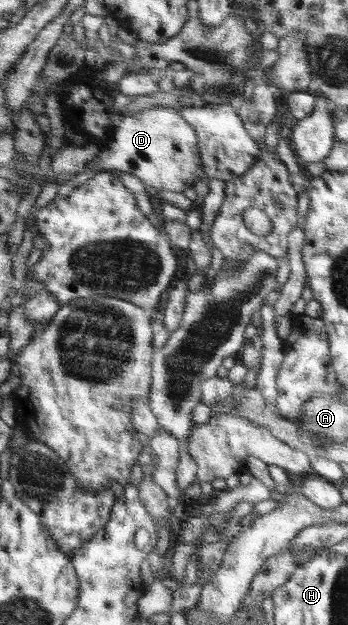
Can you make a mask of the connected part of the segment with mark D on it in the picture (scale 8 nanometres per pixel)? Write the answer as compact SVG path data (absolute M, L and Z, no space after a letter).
M151 107L133 115L123 115L114 131L111 146L87 162L86 170L117 171L139 178L152 192L184 193L197 180L207 178L199 155L195 129L172 107Z

